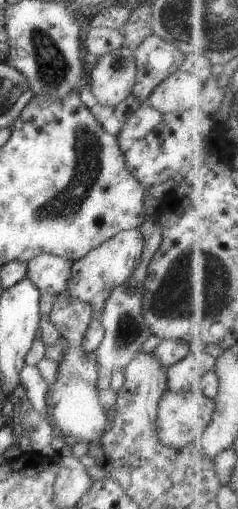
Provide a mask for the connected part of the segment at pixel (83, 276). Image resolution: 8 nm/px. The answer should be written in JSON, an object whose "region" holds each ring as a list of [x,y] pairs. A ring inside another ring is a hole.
{"region":[[[136,229],[123,230],[111,236],[109,240],[105,240],[103,244],[99,244],[97,248],[87,252],[83,258],[73,261],[71,268],[69,268],[71,274],[64,290],[69,292],[71,298],[77,298],[81,302],[89,304],[92,308],[91,322],[85,336],[83,336],[83,342],[81,342],[81,350],[87,354],[89,360],[95,360],[94,351],[103,336],[103,326],[99,324],[103,304],[105,304],[107,296],[131,274],[131,270],[135,268],[135,262],[137,262],[144,246],[143,238]]]}

